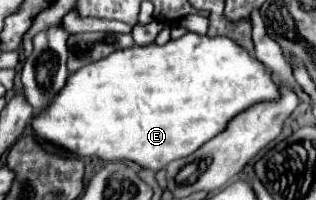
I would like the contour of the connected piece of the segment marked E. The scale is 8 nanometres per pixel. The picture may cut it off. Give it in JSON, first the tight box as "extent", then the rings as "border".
{"extent":[31,32,279,172],"border":[[[189,32],[163,46],[147,44],[117,50],[109,54],[109,58],[101,58],[101,62],[93,62],[73,72],[61,94],[57,94],[41,114],[33,116],[31,128],[39,140],[45,140],[77,158],[95,156],[107,162],[131,160],[157,172],[169,162],[193,154],[215,134],[225,130],[233,116],[255,102],[277,98],[279,90],[271,74],[255,56],[245,52],[245,48],[223,36],[207,38]]]}

